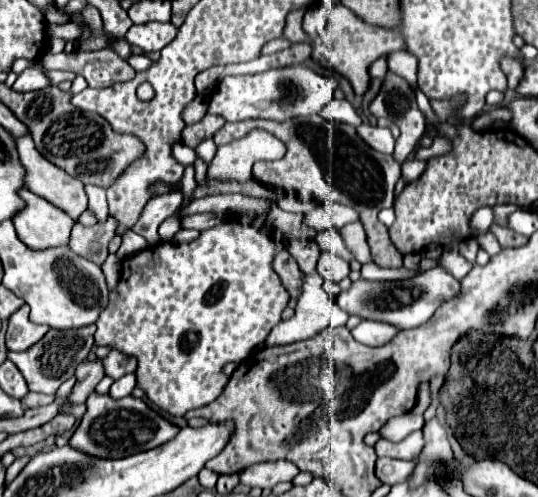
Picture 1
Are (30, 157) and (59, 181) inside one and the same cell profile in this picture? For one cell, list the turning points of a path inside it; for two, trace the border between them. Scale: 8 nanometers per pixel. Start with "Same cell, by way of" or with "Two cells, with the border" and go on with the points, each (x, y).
Same cell, by way of (47, 173)

